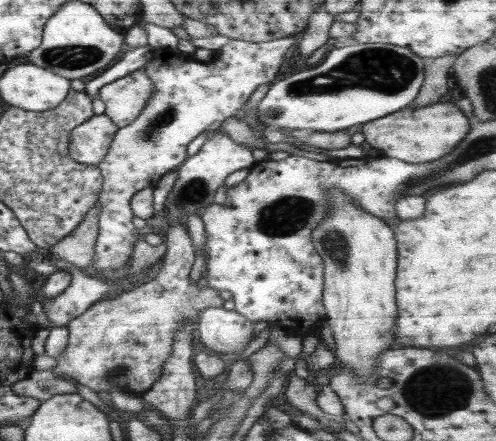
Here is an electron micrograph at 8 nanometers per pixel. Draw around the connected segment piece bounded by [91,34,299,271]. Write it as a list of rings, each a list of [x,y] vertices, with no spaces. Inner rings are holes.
[[[294,34],[270,42],[248,42],[234,39],[217,52],[217,56],[209,63],[196,60],[181,53],[177,48],[155,49],[153,57],[142,69],[154,83],[154,92],[142,113],[126,127],[119,128],[108,149],[108,154],[100,161],[97,168],[101,171],[102,191],[98,195],[98,235],[92,257],[92,268],[97,271],[116,270],[122,268],[134,250],[136,242],[143,240],[132,223],[134,213],[130,210],[130,200],[136,192],[145,188],[155,187],[164,175],[177,170],[188,157],[186,147],[197,136],[208,130],[209,126],[228,118],[246,104],[248,98],[260,84],[267,84],[278,78],[278,70],[284,60],[286,51],[297,43],[299,35]]]

